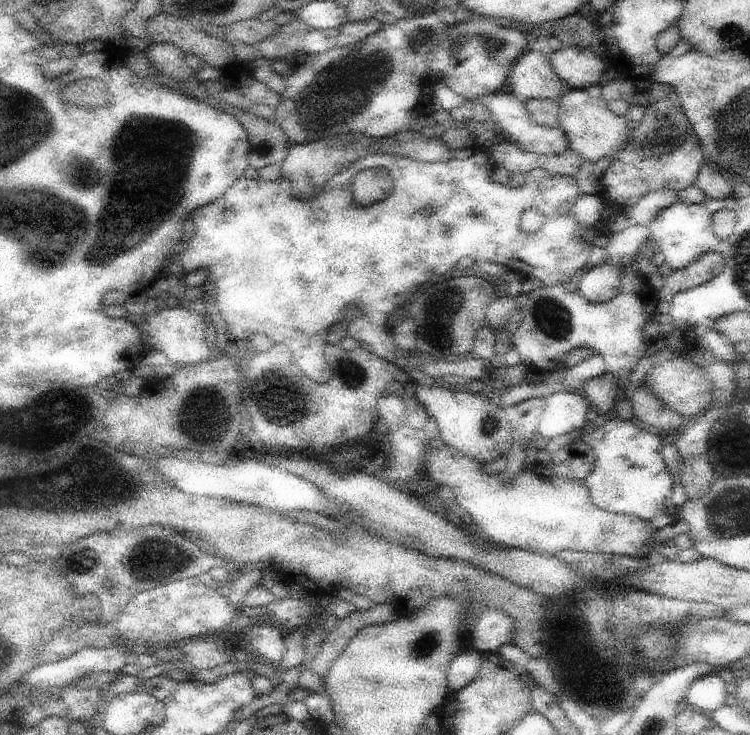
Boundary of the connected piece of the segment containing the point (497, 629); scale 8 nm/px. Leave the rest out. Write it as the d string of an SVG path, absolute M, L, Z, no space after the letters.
M484 608L476 628L473 628L472 646L480 653L494 653L507 643L512 643L516 626L507 612L500 608Z

